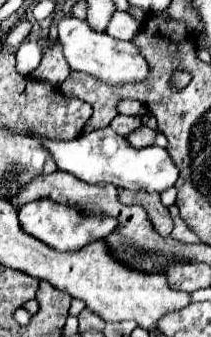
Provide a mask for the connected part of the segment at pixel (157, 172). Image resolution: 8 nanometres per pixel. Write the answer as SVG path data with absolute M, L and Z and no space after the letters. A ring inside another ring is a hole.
M110 127L96 129L90 133L84 133L82 137L74 141L50 141L38 137L46 149L54 155L58 169L66 171L80 181L86 183L112 183L122 189L130 191L156 191L162 193L170 187L174 187L178 179L178 167L174 165L172 157L164 151L156 149L134 149L124 137L118 137Z

